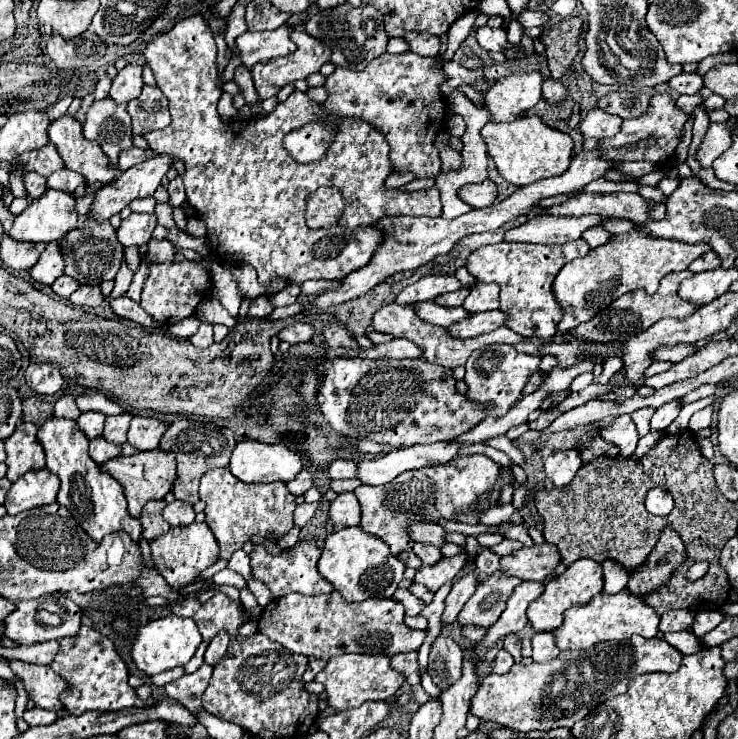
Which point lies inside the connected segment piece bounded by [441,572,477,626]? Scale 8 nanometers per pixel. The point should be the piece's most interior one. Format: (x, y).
(463, 589)

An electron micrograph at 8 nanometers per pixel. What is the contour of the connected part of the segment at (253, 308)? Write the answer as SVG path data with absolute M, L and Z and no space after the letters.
M257 296L249 306L249 318L265 318L273 312L273 306L265 296Z

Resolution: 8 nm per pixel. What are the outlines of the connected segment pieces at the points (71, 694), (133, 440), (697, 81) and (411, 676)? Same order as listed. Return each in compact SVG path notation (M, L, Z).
M83 628L77 636L63 638L61 650L49 666L55 670L55 674L63 676L69 682L69 692L61 694L61 702L71 714L83 714L87 710L113 712L121 708L149 704L139 700L135 690L127 684L129 678L127 666L121 660L121 656L115 652L113 642L93 628Z
M135 414L127 432L127 442L137 450L155 450L167 428L169 426L155 416Z
M681 72L679 76L673 76L669 80L669 86L679 94L697 94L703 88L703 78L695 72L693 74Z
M405 652L405 654L397 654L391 658L391 666L399 672L405 674L405 682L415 686L421 682L419 672L417 672L417 652Z

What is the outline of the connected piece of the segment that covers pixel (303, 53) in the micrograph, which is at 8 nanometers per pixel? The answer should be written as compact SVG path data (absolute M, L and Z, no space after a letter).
M293 30L291 40L297 44L295 52L281 58L271 58L267 62L259 62L251 68L251 76L259 98L275 96L281 90L281 86L295 80L303 80L309 74L319 72L319 68L325 62L329 62L331 50L323 46L317 38Z

